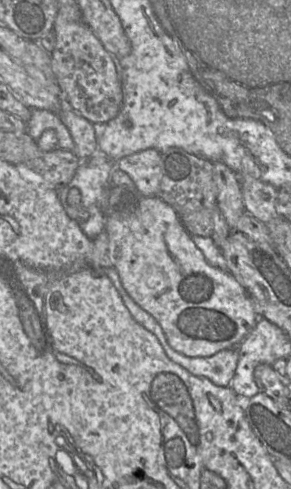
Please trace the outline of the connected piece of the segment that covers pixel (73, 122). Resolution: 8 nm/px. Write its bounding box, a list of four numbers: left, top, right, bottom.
[56,99,98,160]

